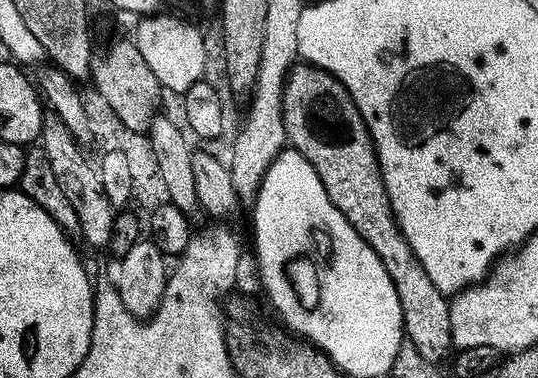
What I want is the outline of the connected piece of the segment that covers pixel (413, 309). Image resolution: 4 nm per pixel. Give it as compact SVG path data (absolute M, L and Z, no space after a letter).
M298 64L290 71L282 93L282 115L286 141L320 176L328 200L356 228L356 232L380 256L380 264L388 272L396 288L396 296L402 309L402 328L408 342L426 362L438 362L446 353L451 353L452 324L450 323L450 302L428 280L428 272L416 260L412 248L400 232L398 222L390 207L390 197L386 194L382 170L378 166L378 153L370 141L370 132L357 110L347 108L341 114L336 106L341 98L347 97L346 88L316 66Z

